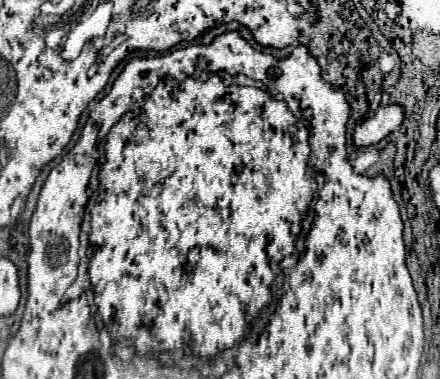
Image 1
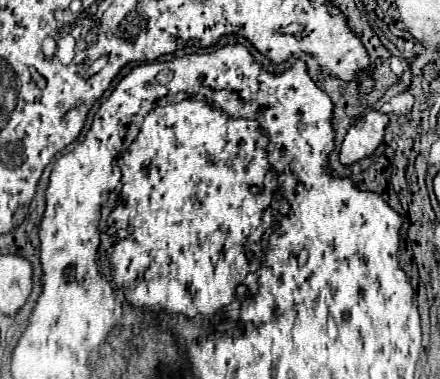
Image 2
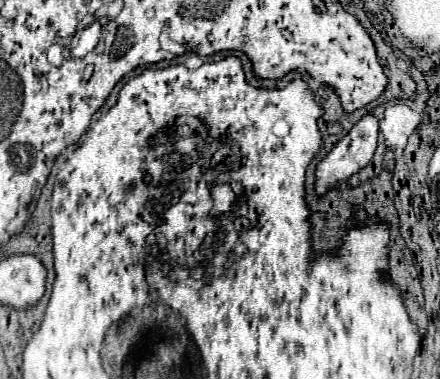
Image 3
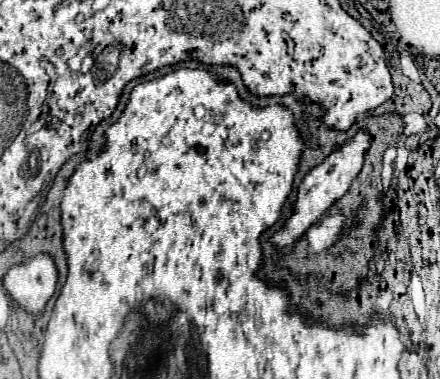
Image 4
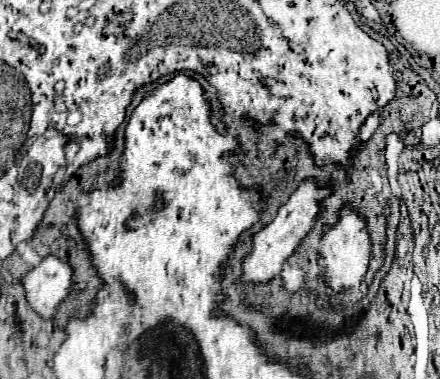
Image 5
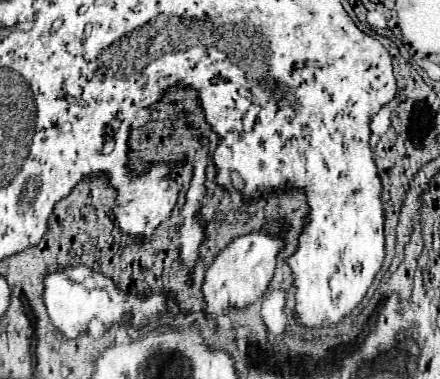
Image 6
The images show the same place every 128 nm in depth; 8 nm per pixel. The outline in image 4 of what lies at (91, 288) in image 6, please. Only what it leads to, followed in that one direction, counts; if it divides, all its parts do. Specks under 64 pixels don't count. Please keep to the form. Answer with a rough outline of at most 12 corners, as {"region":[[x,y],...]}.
{"region":[[38,254],[4,276],[8,294],[42,314],[58,284],[54,258]]}

